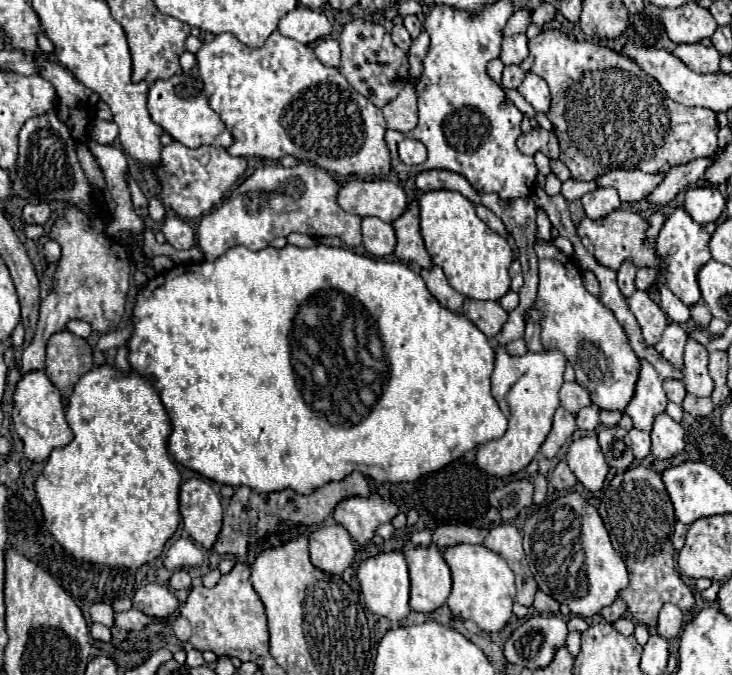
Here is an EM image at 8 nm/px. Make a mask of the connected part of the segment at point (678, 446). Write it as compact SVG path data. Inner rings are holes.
M666 413L654 419L652 427L652 455L656 459L672 459L684 451L684 429Z

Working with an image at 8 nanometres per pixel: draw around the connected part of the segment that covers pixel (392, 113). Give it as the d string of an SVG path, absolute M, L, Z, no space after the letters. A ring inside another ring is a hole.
M406 83L396 99L384 105L384 117L388 129L394 131L412 131L418 123L418 107L416 107L416 91L412 83Z

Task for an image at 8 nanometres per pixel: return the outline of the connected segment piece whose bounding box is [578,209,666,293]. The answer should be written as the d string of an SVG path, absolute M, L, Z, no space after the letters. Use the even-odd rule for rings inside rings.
M616 209L616 211L612 211L612 215L604 217L600 221L585 217L578 227L578 236L593 257L596 257L596 261L600 265L612 269L612 271L618 271L624 261L630 261L636 267L656 269L658 277L656 277L656 283L652 285L652 289L658 293L658 287L664 281L666 261L664 261L664 257L660 257L656 253L656 249L646 245L646 229L648 229L648 221L640 213L634 213L634 211L628 211L628 209Z

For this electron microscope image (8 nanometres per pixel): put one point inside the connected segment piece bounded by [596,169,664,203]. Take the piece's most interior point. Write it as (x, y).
(631, 185)

